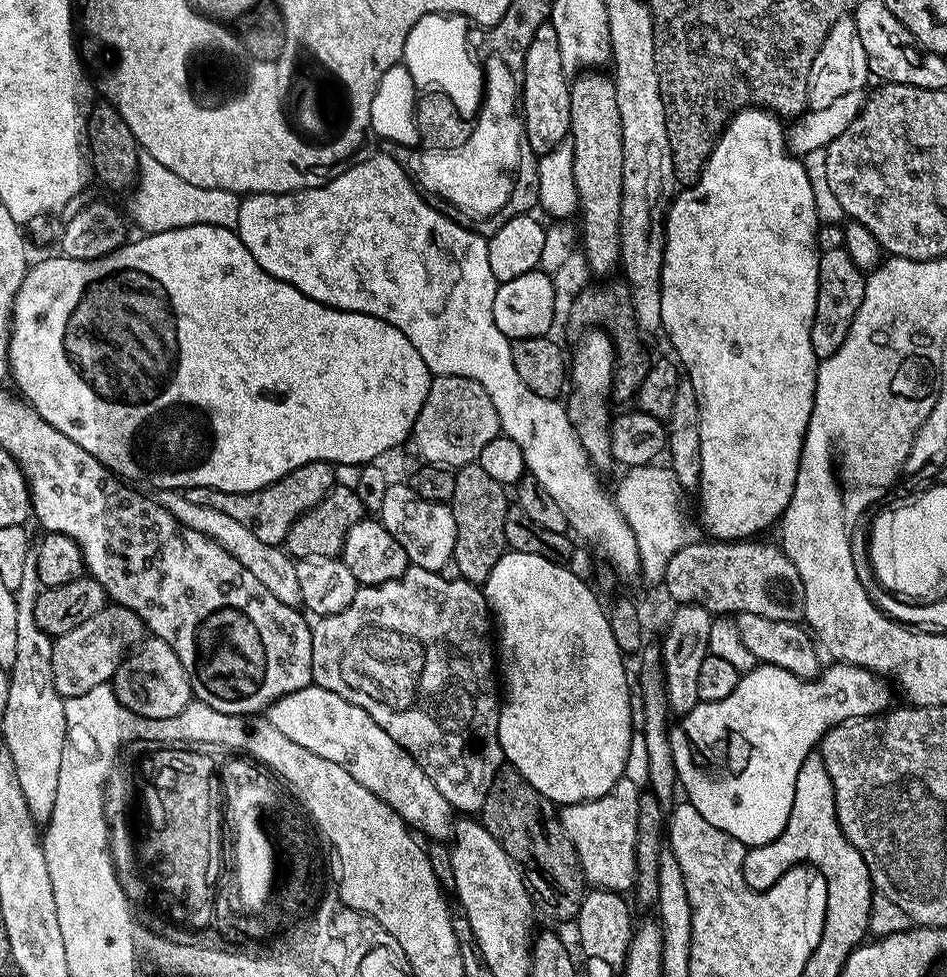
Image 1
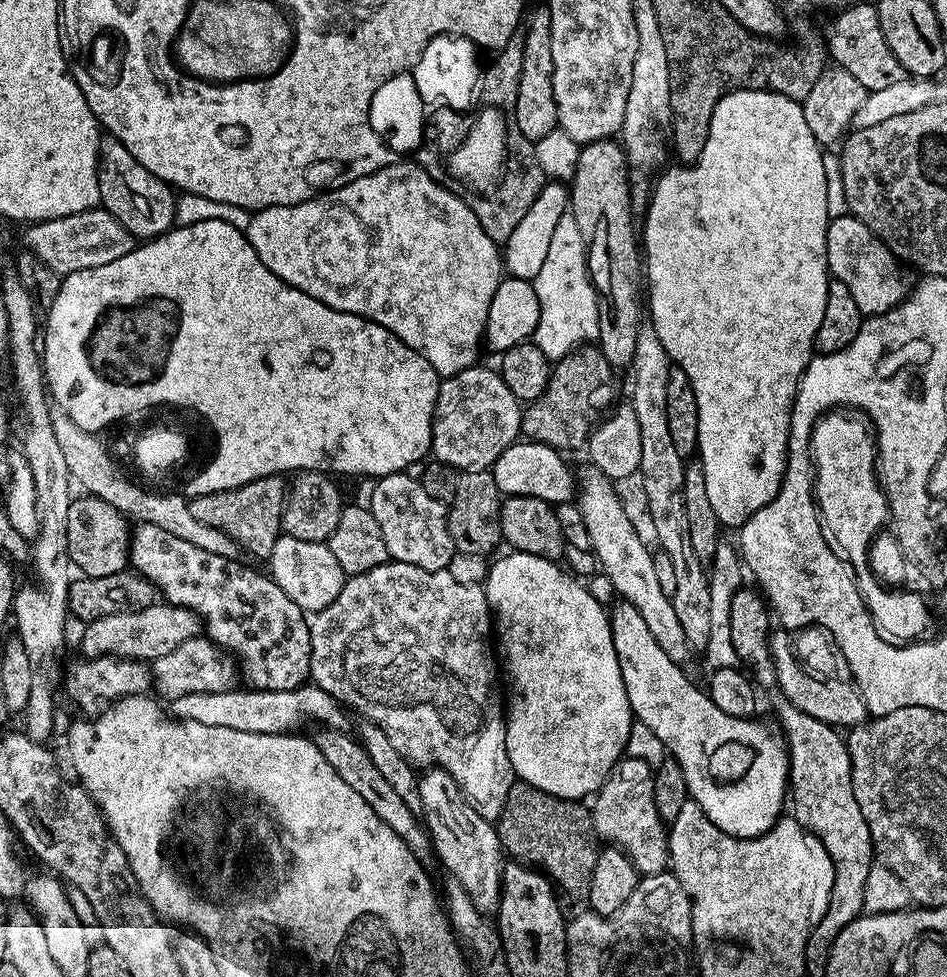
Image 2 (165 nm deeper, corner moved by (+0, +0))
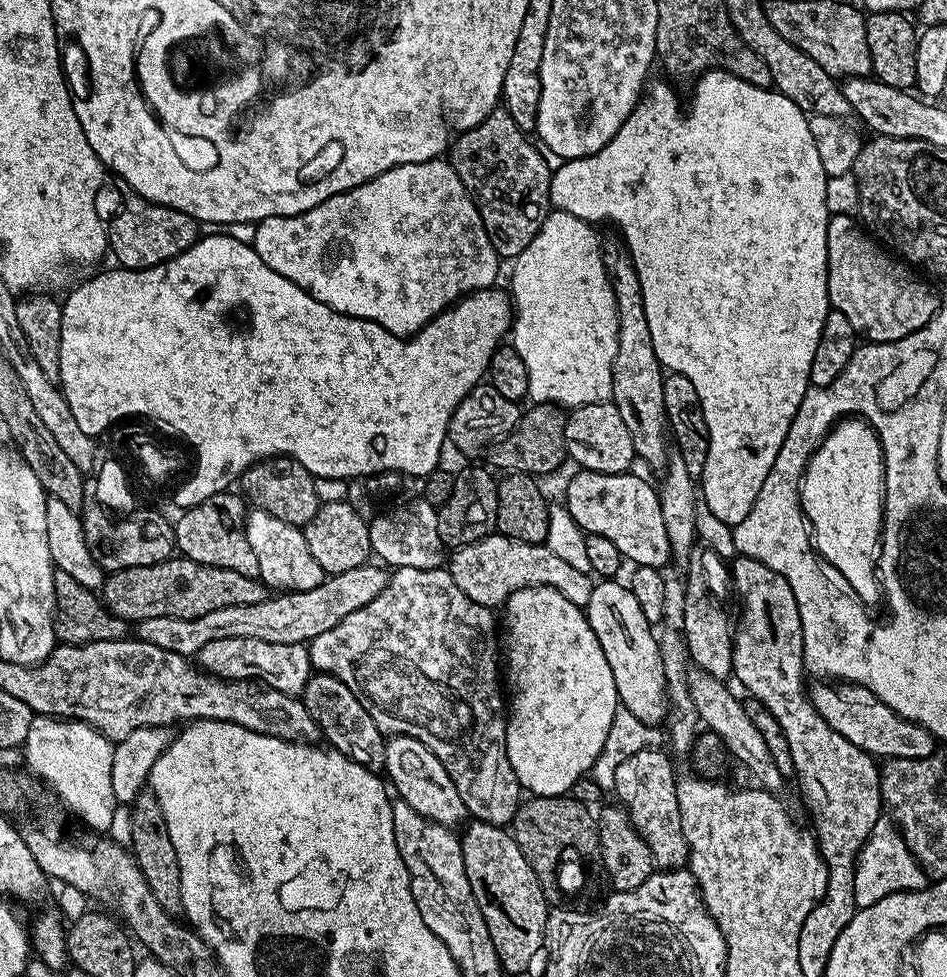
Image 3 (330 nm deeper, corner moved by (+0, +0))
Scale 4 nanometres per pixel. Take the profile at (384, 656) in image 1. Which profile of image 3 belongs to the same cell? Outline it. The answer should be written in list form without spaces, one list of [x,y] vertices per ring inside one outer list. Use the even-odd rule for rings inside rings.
[[[397,568],[388,577],[388,585],[386,590],[382,590],[382,594],[378,594],[378,598],[374,598],[374,602],[366,602],[366,606],[362,606],[362,610],[354,610],[354,614],[346,614],[346,618],[342,618],[342,622],[338,622],[338,626],[333,626],[330,630],[326,630],[326,634],[318,634],[318,638],[314,638],[307,645],[308,653],[312,659],[313,669],[317,673],[324,673],[326,675],[332,675],[336,679],[340,679],[353,691],[354,697],[358,698],[362,702],[362,706],[366,708],[367,713],[371,718],[374,718],[374,722],[378,724],[381,731],[385,734],[391,734],[393,736],[409,736],[410,738],[418,738],[418,742],[422,742],[422,746],[426,746],[429,750],[435,754],[438,758],[438,762],[442,762],[442,766],[446,766],[446,774],[450,774],[450,779],[454,782],[454,786],[458,786],[458,794],[462,794],[462,802],[466,802],[468,807],[469,817],[477,820],[485,820],[488,824],[498,824],[501,826],[511,825],[513,818],[516,816],[516,810],[522,803],[522,789],[518,778],[514,774],[514,770],[510,766],[510,758],[506,754],[506,726],[508,721],[506,719],[506,696],[502,691],[502,664],[498,659],[498,620],[494,617],[493,609],[482,606],[478,602],[474,602],[470,598],[466,598],[466,594],[462,594],[462,590],[458,590],[458,586],[454,582],[447,570],[444,568],[435,568],[434,570],[414,570],[413,568]]]

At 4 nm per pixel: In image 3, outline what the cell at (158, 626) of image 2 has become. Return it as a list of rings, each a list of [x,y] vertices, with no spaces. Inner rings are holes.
[[[369,562],[354,570],[346,570],[346,574],[328,576],[310,590],[281,591],[279,594],[269,595],[262,602],[254,602],[254,606],[222,606],[222,610],[210,610],[210,614],[202,614],[202,618],[189,620],[177,616],[146,618],[135,625],[134,636],[135,639],[145,640],[154,646],[162,646],[162,650],[174,650],[174,654],[189,658],[195,657],[202,646],[207,646],[218,638],[258,638],[262,642],[275,644],[307,645],[318,638],[318,634],[326,634],[326,630],[338,626],[338,622],[346,618],[346,614],[362,610],[366,602],[374,602],[374,598],[378,598],[378,594],[386,590],[389,575],[387,567]]]

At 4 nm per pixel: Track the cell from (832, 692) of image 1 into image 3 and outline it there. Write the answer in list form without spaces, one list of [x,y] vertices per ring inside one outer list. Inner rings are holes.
[[[604,578],[593,587],[586,615],[590,622],[590,630],[594,630],[594,638],[598,638],[598,646],[602,646],[602,654],[606,654],[606,662],[610,662],[610,670],[614,670],[614,686],[618,690],[620,704],[630,710],[636,718],[653,726],[665,723],[670,712],[668,699],[668,683],[662,666],[660,642],[653,624],[648,621],[646,614],[642,614],[642,606],[638,606],[638,598],[630,590],[620,585],[616,578]]]

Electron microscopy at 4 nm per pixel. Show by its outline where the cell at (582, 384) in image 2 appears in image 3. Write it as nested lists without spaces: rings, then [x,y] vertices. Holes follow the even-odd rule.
[[[533,403],[532,409],[525,411],[520,420],[505,436],[500,437],[486,449],[487,463],[493,469],[501,468],[501,473],[526,472],[530,476],[544,478],[547,472],[566,464],[566,412],[554,404]]]

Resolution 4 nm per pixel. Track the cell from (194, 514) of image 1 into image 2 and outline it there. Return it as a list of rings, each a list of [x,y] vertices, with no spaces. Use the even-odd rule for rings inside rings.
[[[53,407],[51,414],[54,439],[58,442],[63,457],[66,458],[66,470],[69,477],[75,483],[77,480],[84,487],[81,489],[87,495],[97,496],[102,502],[114,506],[129,521],[132,519],[132,522],[159,526],[161,530],[167,530],[170,534],[183,538],[185,542],[191,542],[194,546],[202,546],[202,550],[210,550],[210,554],[218,554],[222,558],[231,560],[237,559],[238,546],[230,537],[222,534],[222,530],[214,530],[214,526],[206,526],[206,522],[198,522],[190,518],[190,506],[185,497],[179,496],[176,492],[149,490],[137,483],[135,479],[134,481],[127,480],[123,476],[125,473],[118,467],[113,453],[109,452],[97,433],[82,430],[82,426],[78,426],[60,408]]]

